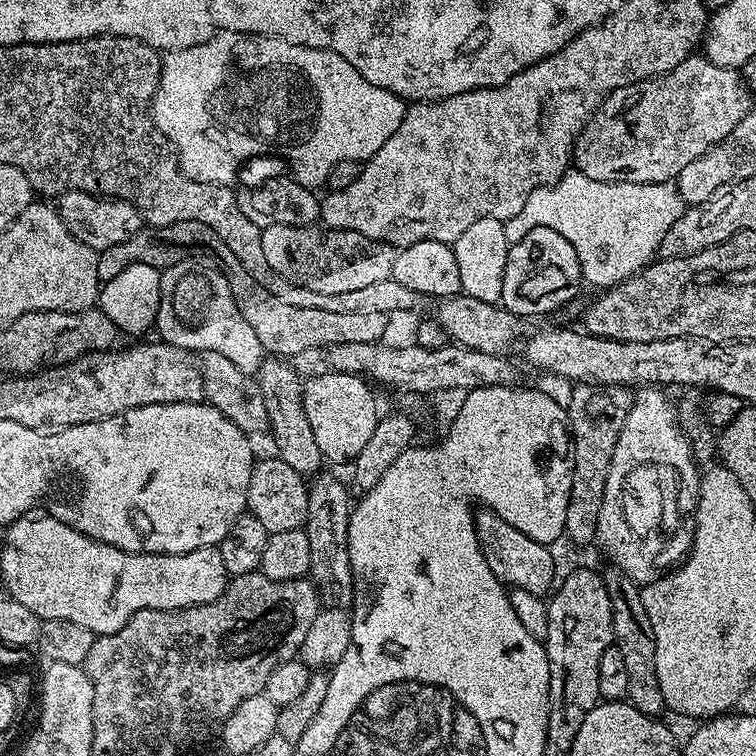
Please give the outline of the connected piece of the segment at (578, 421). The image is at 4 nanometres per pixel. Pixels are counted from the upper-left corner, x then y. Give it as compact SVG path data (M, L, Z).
M577 383L572 397L566 400L568 426L572 433L572 481L570 482L570 502L566 502L566 526L564 536L576 544L592 544L596 539L598 510L602 510L602 494L606 494L606 474L612 465L614 446L618 434L626 422L626 414L632 408L633 393L618 384L581 384Z

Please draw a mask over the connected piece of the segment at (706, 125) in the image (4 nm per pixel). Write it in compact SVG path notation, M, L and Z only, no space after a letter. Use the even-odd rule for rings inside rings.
M693 54L665 76L639 80L610 93L576 137L571 163L575 171L598 182L666 184L675 181L680 172L694 162L694 158L702 158L706 150L725 140L730 130L734 130L734 126L746 118L753 106L753 93L748 91L748 85L737 69L714 66L707 56Z

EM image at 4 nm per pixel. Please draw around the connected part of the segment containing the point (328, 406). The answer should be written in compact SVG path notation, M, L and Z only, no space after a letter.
M324 372L324 420L320 420L317 443L325 461L351 463L370 440L380 416L376 412L374 394L367 384L370 385L357 373Z

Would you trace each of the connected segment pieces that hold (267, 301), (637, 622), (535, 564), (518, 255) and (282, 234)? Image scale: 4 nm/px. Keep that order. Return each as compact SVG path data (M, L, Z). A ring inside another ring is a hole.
M225 251L222 258L222 271L228 278L228 285L242 310L242 318L250 322L258 342L262 342L265 353L272 358L293 358L308 352L311 348L331 349L334 344L342 342L370 342L379 344L388 332L389 317L383 312L332 312L331 310L309 310L303 306L289 306L279 298L274 298L266 286L255 280L240 265L234 254Z
M615 566L603 569L602 575L612 603L614 646L622 650L622 663L626 665L627 703L642 710L642 714L659 717L665 711L665 706L662 690L658 686L654 634L650 626L650 614L646 614L646 606L642 606L641 585L634 583L621 568Z
M481 507L475 513L475 518L476 537L480 543L482 558L486 558L486 566L494 570L500 583L509 589L521 588L530 590L530 594L535 596L544 596L557 579L556 560L552 557L553 549L547 544L538 543L534 538L526 538L522 530L510 526L510 522L506 522L498 514L491 512L489 508Z
M538 226L517 244L511 245L502 274L502 292L499 303L518 318L544 316L563 304L568 304L582 289L580 263L574 246L558 230Z
M266 226L260 233L262 250L266 253L266 262L284 280L306 290L318 290L318 294L343 294L349 290L358 290L371 286L373 282L392 279L394 258L397 249L384 240L366 238L366 234L358 234L354 230L338 230L337 228L323 228L309 226Z

